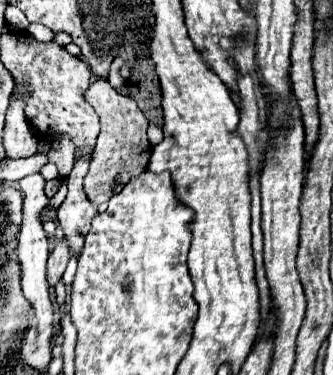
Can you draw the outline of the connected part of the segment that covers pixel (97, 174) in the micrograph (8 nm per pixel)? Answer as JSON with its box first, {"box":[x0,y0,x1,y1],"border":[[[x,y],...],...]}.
{"box":[85,78,151,204],"border":[[[99,78],[97,82],[93,82],[85,92],[85,100],[95,108],[101,120],[101,132],[97,136],[97,144],[91,156],[91,168],[85,176],[85,194],[91,204],[101,204],[117,194],[131,178],[147,170],[151,156],[151,146],[147,142],[149,124],[135,100],[113,90],[107,80]]]}

